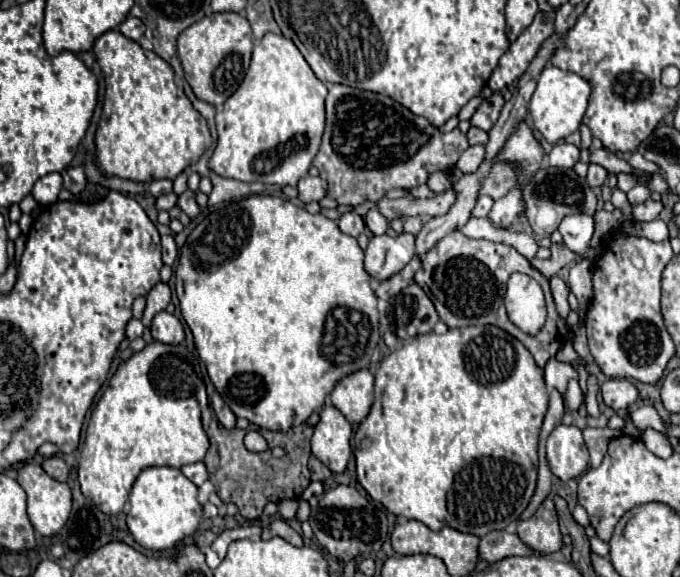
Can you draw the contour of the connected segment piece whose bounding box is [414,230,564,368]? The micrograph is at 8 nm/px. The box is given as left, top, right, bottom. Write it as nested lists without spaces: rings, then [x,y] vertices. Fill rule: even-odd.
[[[458,230],[450,232],[446,238],[442,238],[424,258],[422,266],[414,276],[416,284],[428,294],[428,298],[434,302],[440,320],[448,328],[466,328],[466,326],[498,326],[518,338],[534,356],[538,368],[544,368],[546,362],[562,348],[564,338],[558,334],[558,312],[552,300],[552,293],[548,278],[544,278],[538,270],[530,266],[530,262],[518,254],[514,248],[504,246],[504,244],[494,244],[488,240],[470,240],[462,236]],[[522,272],[532,276],[534,280],[542,286],[546,304],[548,304],[548,320],[542,328],[540,334],[528,336],[522,330],[518,330],[506,316],[504,310],[504,290],[506,290],[506,280],[510,274]]]

